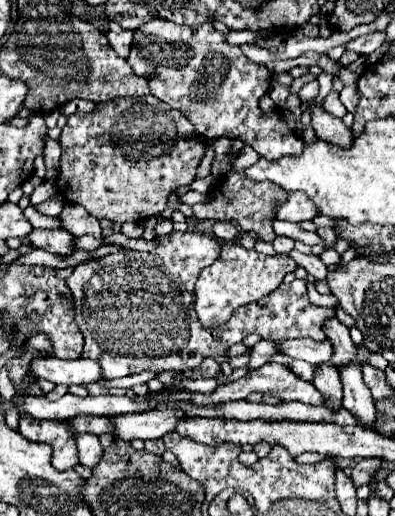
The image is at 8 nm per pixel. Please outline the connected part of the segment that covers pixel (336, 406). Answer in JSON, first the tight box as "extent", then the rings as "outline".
{"extent":[312,363,342,411],"outline":[[[326,363],[316,369],[316,375],[312,379],[312,385],[324,395],[324,405],[332,411],[342,409],[342,381],[340,373],[334,367],[328,367]]]}

